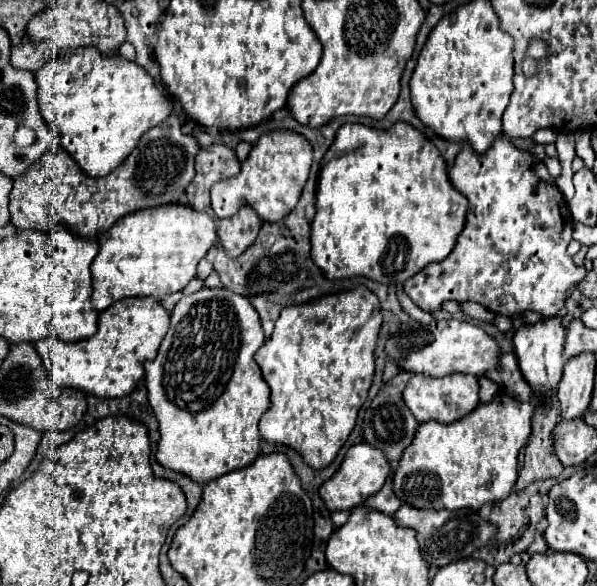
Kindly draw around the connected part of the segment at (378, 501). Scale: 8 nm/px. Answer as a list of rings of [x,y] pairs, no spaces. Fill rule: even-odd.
[[[390,479],[384,483],[384,487],[382,487],[376,495],[372,495],[372,497],[368,497],[368,499],[364,501],[364,507],[376,509],[376,511],[380,511],[380,513],[384,513],[384,515],[394,515],[400,505],[402,505],[402,503],[400,503],[398,497],[394,495],[394,491],[392,491],[392,481],[390,481]]]

